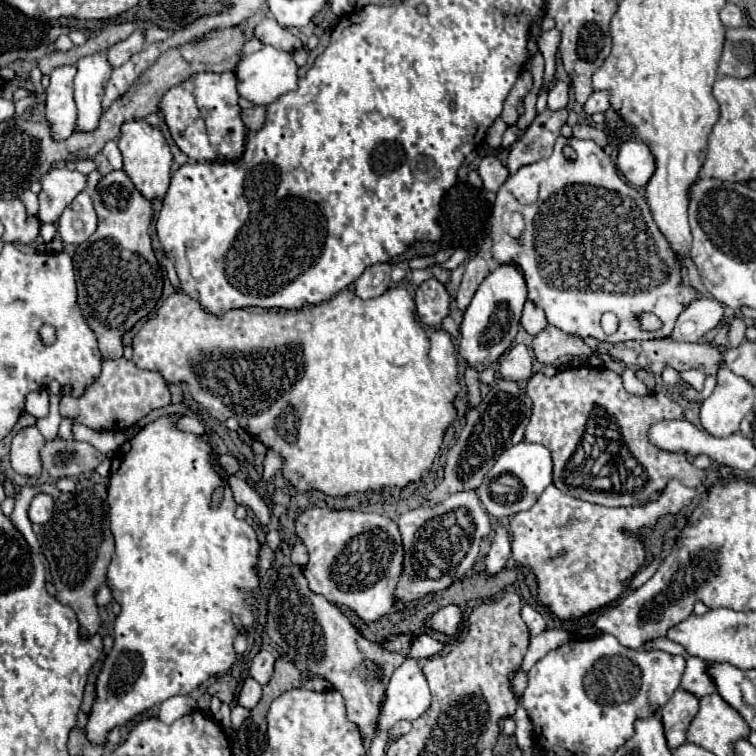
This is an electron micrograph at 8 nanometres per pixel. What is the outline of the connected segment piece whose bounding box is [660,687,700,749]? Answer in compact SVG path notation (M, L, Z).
M678 687L674 691L672 699L666 705L662 705L660 715L662 715L668 747L672 747L672 749L680 747L686 741L686 731L688 731L690 721L698 713L698 703L700 703L700 699L696 695Z

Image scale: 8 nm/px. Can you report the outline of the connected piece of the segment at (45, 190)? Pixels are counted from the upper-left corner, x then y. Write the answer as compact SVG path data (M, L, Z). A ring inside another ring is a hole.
M50 169L40 179L42 191L38 193L40 209L38 217L42 223L56 223L62 211L72 203L72 199L86 187L86 175L68 169Z

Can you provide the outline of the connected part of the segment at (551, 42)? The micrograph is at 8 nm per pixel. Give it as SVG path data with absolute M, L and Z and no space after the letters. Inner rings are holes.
M556 29L552 31L546 31L538 37L538 49L540 53L544 55L544 61L546 61L546 69L544 69L544 83L550 85L552 83L552 75L554 75L554 57L556 57L556 51L558 51L558 43L560 43L560 35Z

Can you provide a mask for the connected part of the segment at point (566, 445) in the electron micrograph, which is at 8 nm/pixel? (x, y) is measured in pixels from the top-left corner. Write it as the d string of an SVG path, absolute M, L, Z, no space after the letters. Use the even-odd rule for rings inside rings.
M580 365L562 369L554 377L534 373L526 385L526 395L530 395L534 403L532 417L526 427L526 441L540 443L552 451L554 485L568 495L606 507L630 507L656 499L662 487L666 487L668 479L672 477L680 479L688 487L700 487L706 477L704 469L696 469L692 463L688 463L686 455L670 453L652 445L648 429L654 423L668 419L684 419L684 409L676 401L668 399L664 393L650 393L644 397L632 395L624 389L622 377L618 373L610 369L594 369L588 365ZM590 419L592 419L592 437L582 437Z

